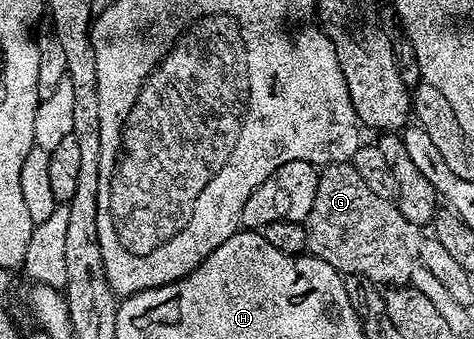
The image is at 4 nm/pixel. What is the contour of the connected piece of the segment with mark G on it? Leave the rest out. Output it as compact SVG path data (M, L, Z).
M352 163L331 164L320 169L315 190L315 206L311 206L311 214L307 221L309 229L308 251L323 262L327 262L336 272L345 276L359 274L378 286L405 286L409 284L415 256L411 244L405 241L407 225L403 214L396 203L387 198L379 198L374 194L367 182L355 174Z

